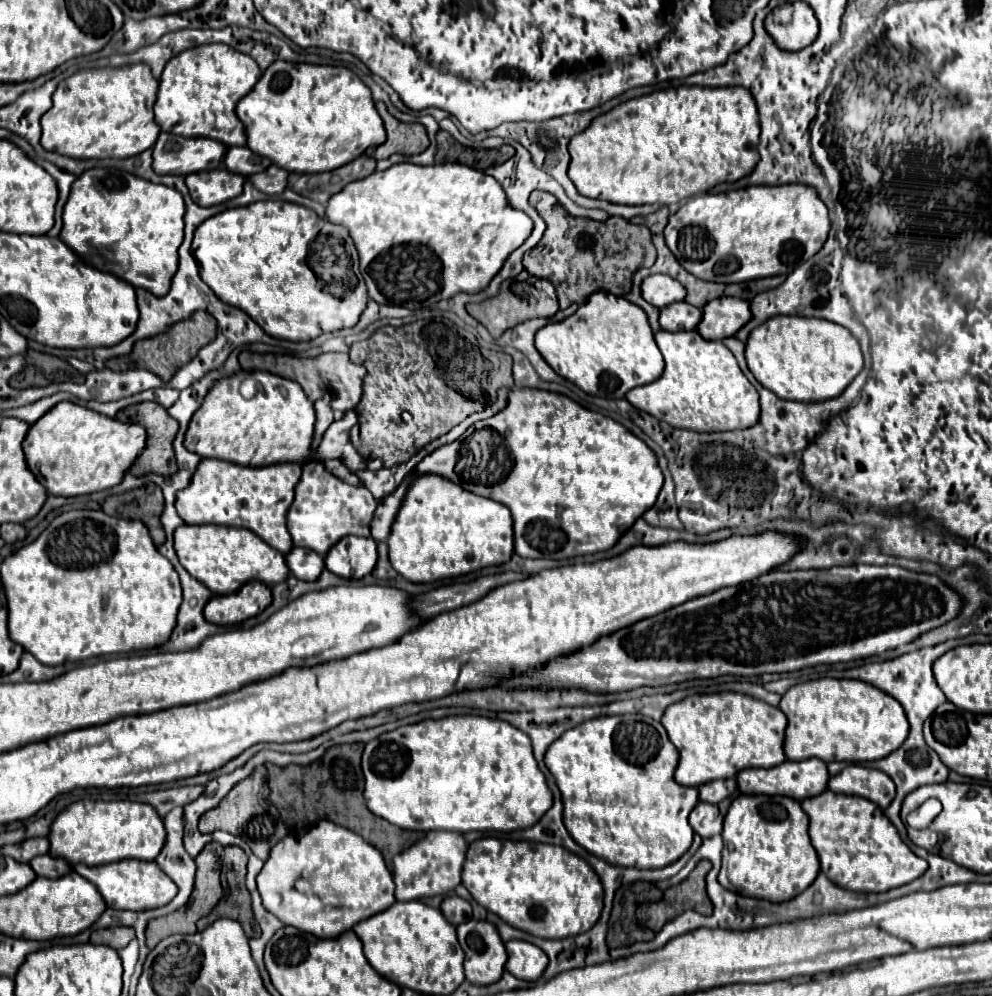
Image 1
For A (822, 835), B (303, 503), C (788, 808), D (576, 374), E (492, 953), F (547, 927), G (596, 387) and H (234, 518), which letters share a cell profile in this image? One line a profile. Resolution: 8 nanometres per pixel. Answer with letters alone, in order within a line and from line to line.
A
B
C
D G
E
F
H

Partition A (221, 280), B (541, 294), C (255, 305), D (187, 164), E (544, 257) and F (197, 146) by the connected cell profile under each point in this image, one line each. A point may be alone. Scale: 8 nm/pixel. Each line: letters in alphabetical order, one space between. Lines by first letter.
A C
B
D F
E

